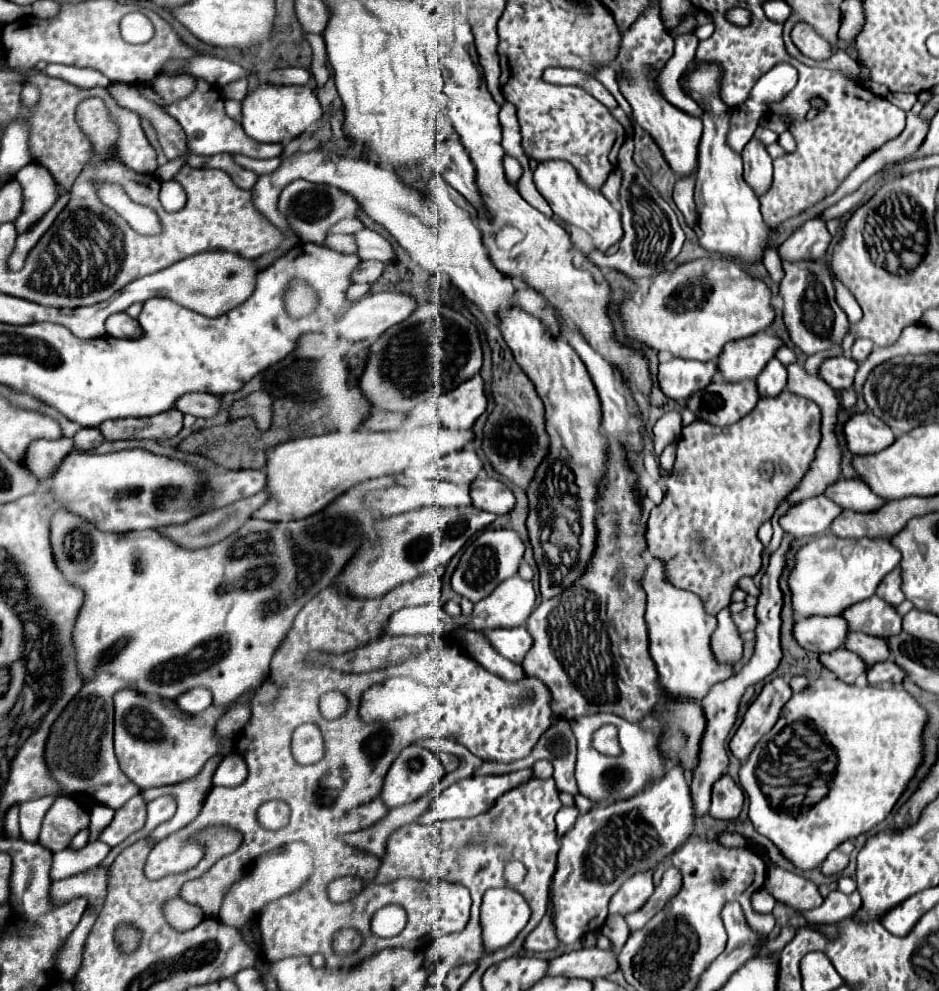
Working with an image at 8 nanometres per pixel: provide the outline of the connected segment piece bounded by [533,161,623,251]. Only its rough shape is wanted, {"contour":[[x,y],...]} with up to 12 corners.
{"contour":[[565,161],[533,171],[537,191],[599,251],[623,239],[621,211]]}

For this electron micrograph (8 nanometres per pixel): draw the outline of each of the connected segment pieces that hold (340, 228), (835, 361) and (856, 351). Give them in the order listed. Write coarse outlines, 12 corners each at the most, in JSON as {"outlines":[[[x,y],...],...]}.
{"outlines":[[[355,217],[339,221],[329,233],[355,233],[363,223]],[[829,357],[819,377],[833,389],[853,385],[857,363],[847,357]],[[857,339],[851,357],[863,363],[873,349],[867,339]]]}

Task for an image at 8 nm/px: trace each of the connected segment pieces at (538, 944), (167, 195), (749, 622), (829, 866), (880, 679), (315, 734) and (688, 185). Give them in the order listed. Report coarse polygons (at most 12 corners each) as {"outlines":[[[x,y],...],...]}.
{"outlines":[[[549,911],[523,943],[525,951],[559,945]],[[161,183],[159,199],[167,211],[185,205],[181,183]],[[745,607],[741,613],[731,615],[739,631],[755,629],[755,611]],[[831,851],[821,871],[839,873],[847,865],[847,855]],[[891,661],[867,669],[867,683],[875,687],[899,685],[903,669]],[[297,727],[291,751],[301,765],[323,757],[319,727]],[[693,177],[675,183],[673,201],[689,227],[699,221]]]}

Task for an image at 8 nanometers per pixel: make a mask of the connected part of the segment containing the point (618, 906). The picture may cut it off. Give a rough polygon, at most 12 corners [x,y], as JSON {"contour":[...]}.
{"contour":[[653,871],[635,873],[609,913],[637,911],[653,893]]}

